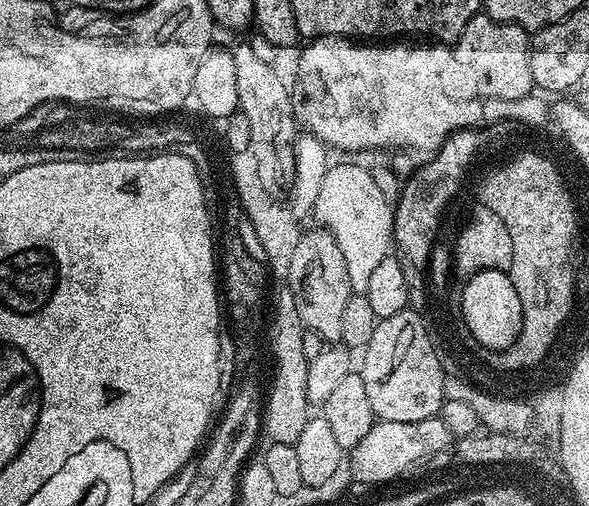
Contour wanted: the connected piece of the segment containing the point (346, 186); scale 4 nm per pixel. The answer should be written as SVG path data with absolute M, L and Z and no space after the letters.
M331 164L324 175L324 183L320 183L320 195L316 195L312 217L336 239L340 251L344 251L351 290L365 291L372 270L380 259L392 253L394 210L391 198L390 201L386 198L377 179L364 166Z

